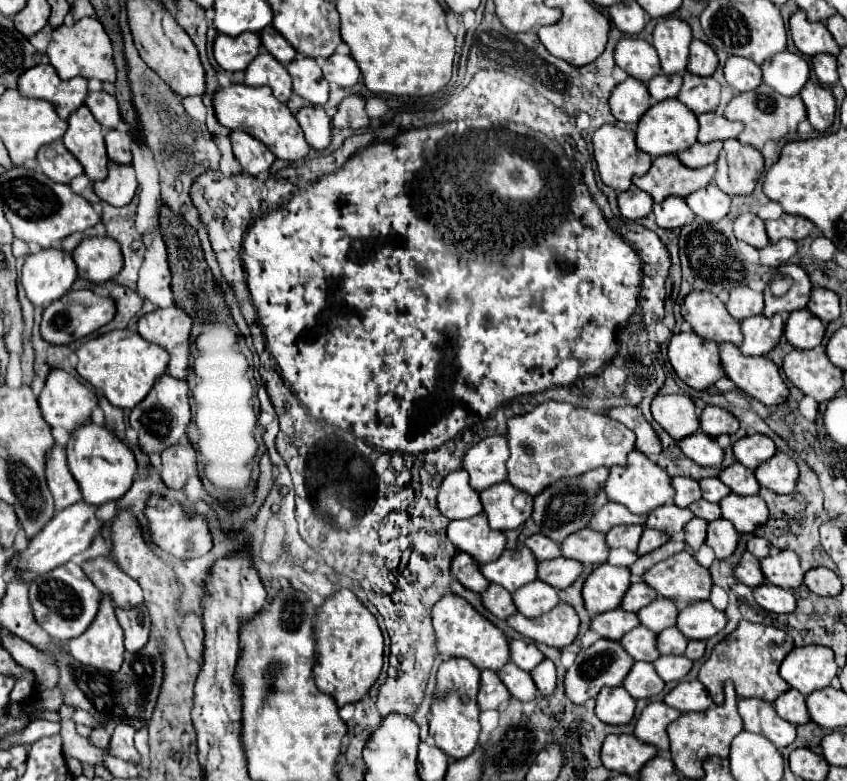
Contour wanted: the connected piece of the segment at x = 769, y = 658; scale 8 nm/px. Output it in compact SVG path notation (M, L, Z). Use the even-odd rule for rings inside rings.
M741 621L739 627L725 641L721 641L713 649L711 657L703 663L699 671L699 681L707 687L709 695L717 705L723 703L723 683L727 679L735 683L737 695L757 697L773 703L781 693L789 689L789 683L783 681L779 675L779 665L791 649L793 649L793 639L785 631L777 627L765 627L759 623Z

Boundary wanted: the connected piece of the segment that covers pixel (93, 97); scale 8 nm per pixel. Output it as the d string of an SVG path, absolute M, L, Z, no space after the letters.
M93 91L85 99L85 105L91 109L97 123L103 125L105 129L117 129L119 127L121 113L119 113L119 103L113 95L109 95L105 91Z

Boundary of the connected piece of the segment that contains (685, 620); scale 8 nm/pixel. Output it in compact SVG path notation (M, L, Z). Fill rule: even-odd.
M711 601L701 603L689 603L689 607L683 607L677 617L677 627L689 637L689 639L709 639L717 635L727 623L725 611L717 611Z

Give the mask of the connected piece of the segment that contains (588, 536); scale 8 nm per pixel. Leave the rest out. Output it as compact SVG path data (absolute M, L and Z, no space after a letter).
M581 529L569 535L561 543L561 549L563 549L563 557L581 563L601 565L609 557L609 545L605 543L605 535L601 531L591 531L591 529Z

